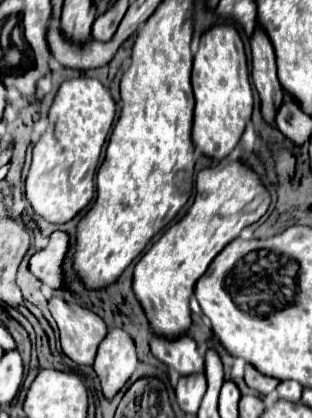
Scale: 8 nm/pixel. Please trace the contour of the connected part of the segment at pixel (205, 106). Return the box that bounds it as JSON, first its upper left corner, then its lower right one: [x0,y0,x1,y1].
[191,25,253,159]

